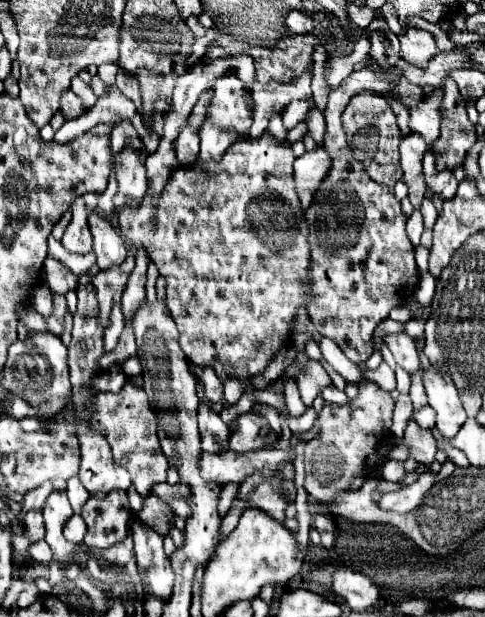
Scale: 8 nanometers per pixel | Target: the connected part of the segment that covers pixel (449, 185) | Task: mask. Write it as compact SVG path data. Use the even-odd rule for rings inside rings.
M426 152L424 154L424 180L426 180L426 188L428 188L428 198L442 198L442 200L452 200L456 196L456 188L458 188L458 180L454 178L452 170L436 170L434 166L434 154Z

